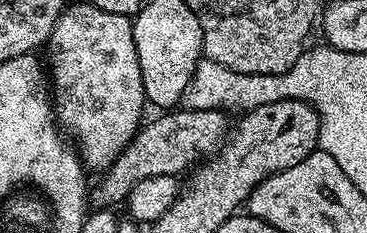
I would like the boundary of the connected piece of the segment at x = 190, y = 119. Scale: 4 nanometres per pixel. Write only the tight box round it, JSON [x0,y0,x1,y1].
[88,107,227,209]

